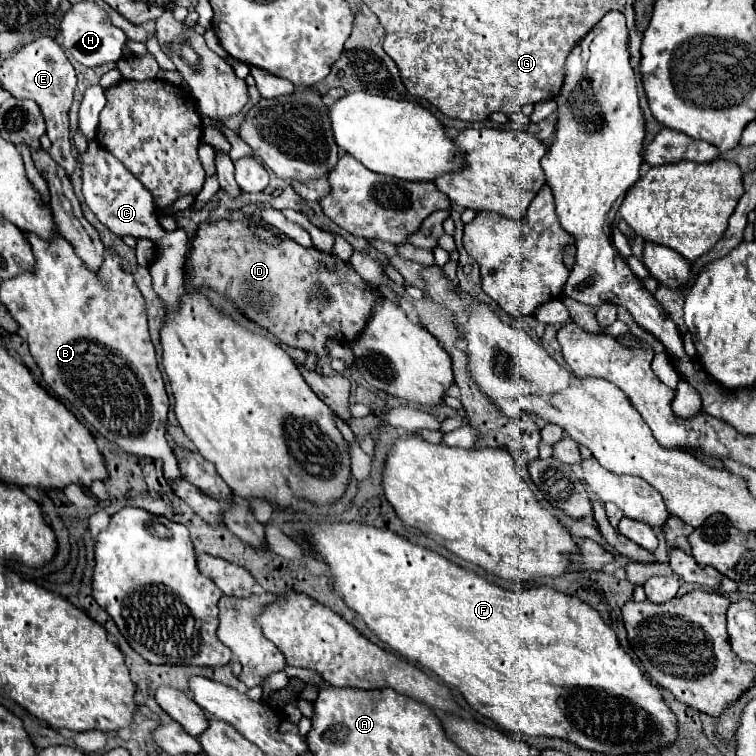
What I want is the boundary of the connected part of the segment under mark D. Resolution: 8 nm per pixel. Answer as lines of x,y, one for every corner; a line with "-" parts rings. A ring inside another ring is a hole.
248,215
242,219
218,219
212,223
202,223
192,237
192,245
186,253
184,263
184,283
198,291
200,287
210,287
222,295
226,295
236,309
248,317
250,321
258,323
260,327
268,329
274,337
278,337
282,343
304,349
308,353
316,353
316,357
328,357
326,341
336,339
340,343
352,343
360,337
362,329
366,327
366,321
370,319
374,307
382,299
390,299
392,303
400,301
398,293
384,295
380,293
380,287
374,287
366,283
348,263
344,263
340,257
332,253
322,253
314,247
302,247
290,237
286,237
280,229
266,223
264,219
256,215
-
254,227
270,229
274,235
278,235
278,243
262,243
254,235

